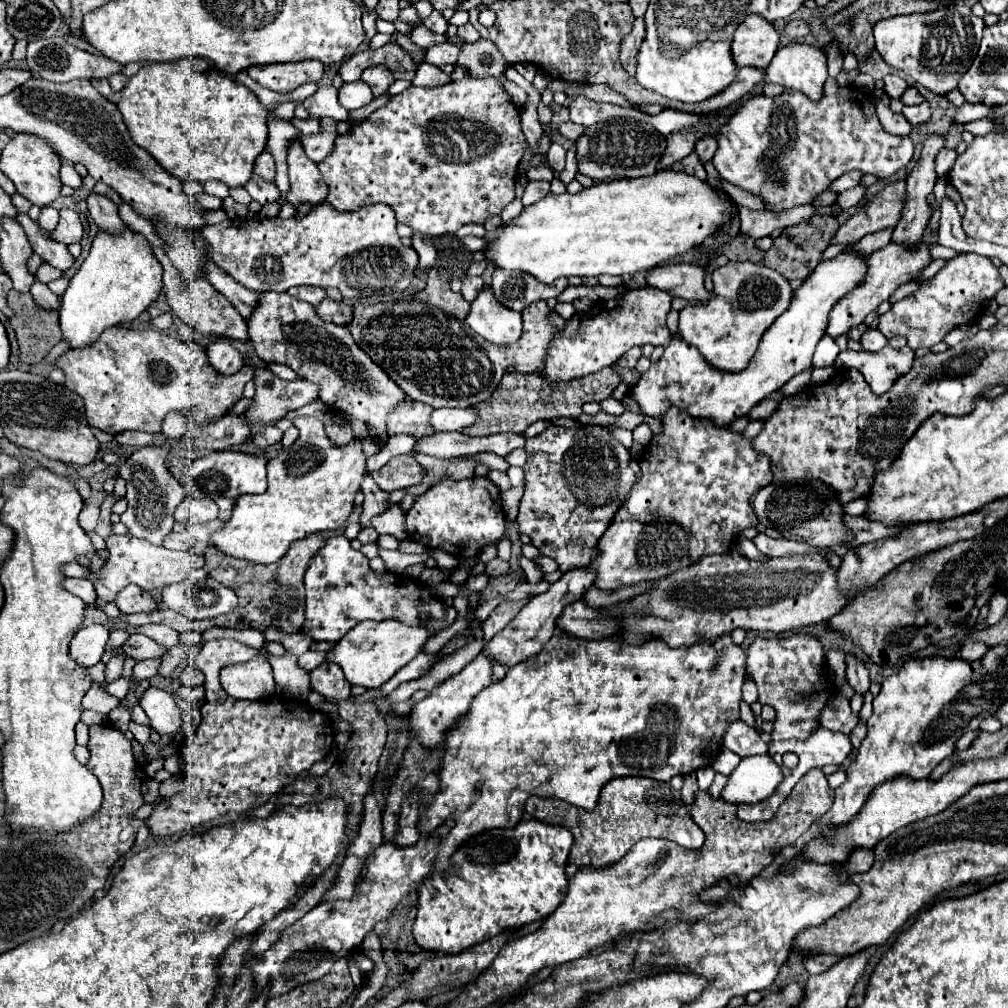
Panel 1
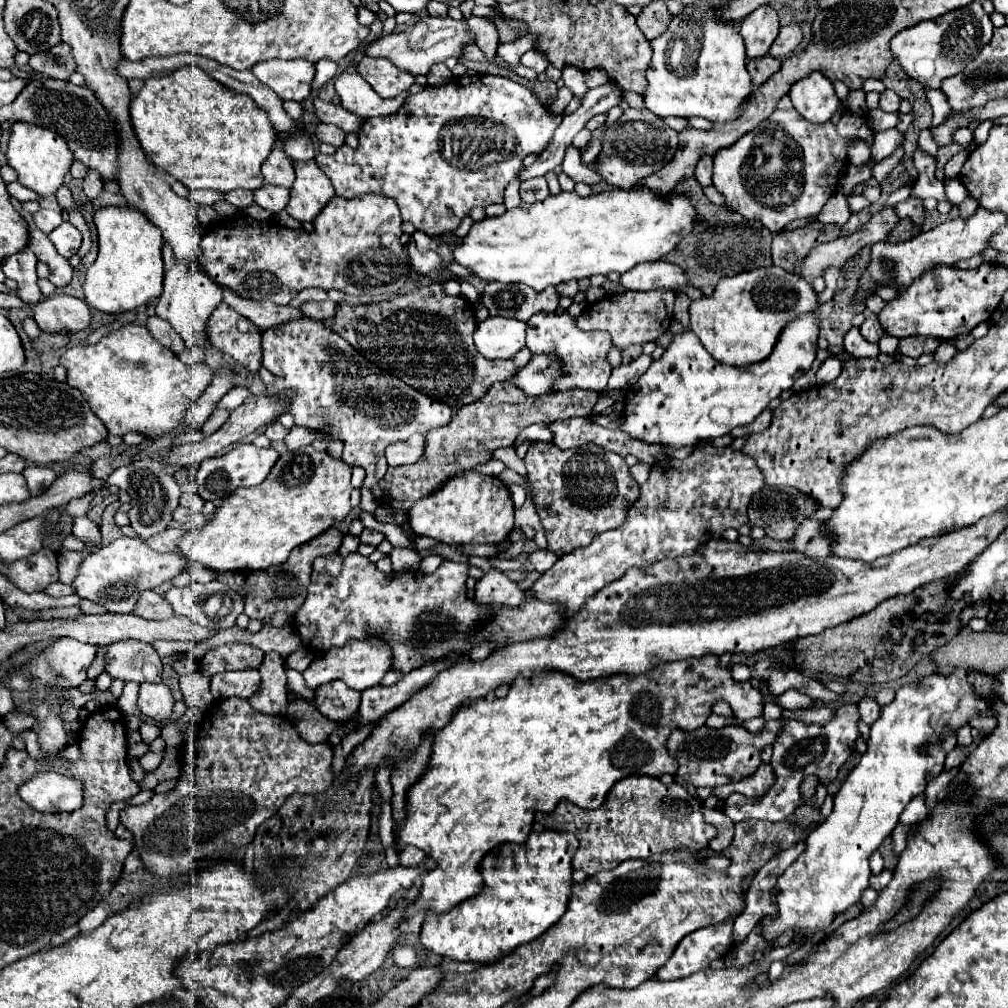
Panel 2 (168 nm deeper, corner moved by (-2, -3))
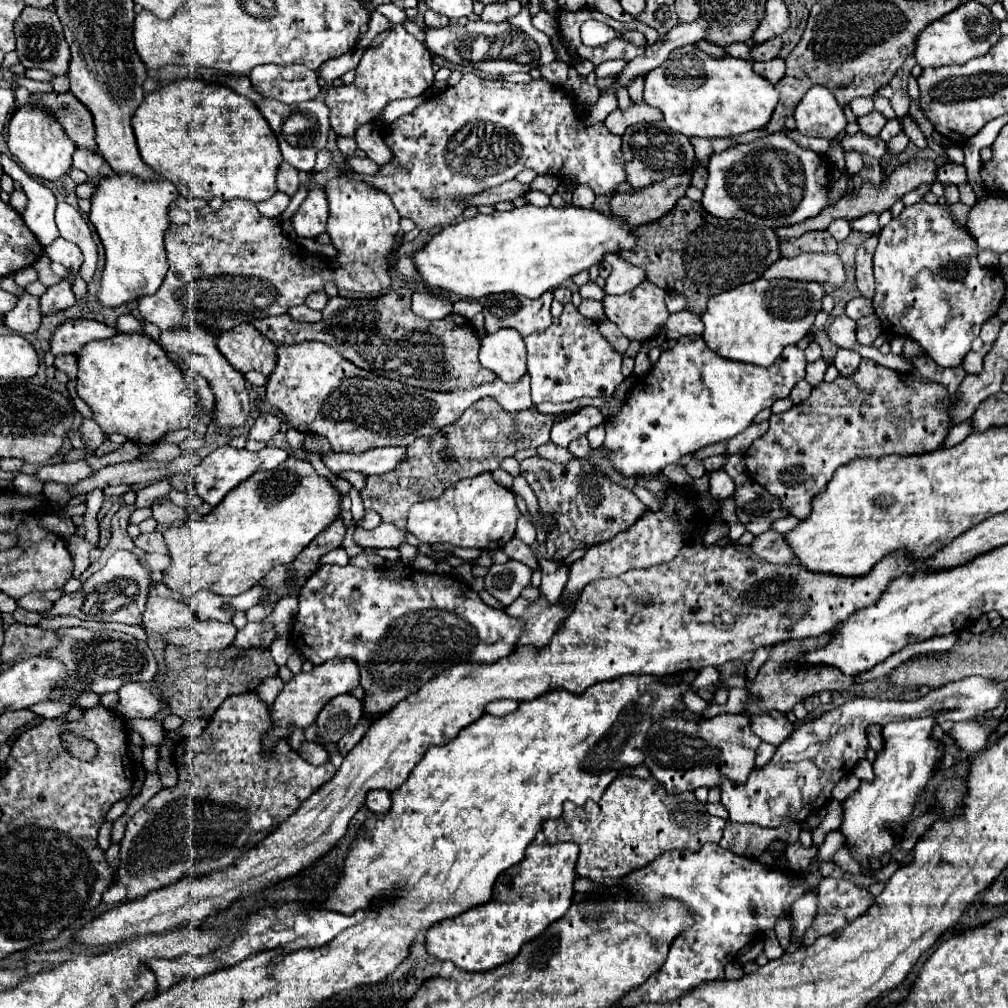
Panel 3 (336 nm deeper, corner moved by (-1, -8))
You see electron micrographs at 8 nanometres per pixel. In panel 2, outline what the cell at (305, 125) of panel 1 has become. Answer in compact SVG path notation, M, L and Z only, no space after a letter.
M319 123L319 125L315 125L315 135L319 137L319 141L331 143L331 145L335 145L335 147L341 147L341 145L345 143L345 133L343 133L337 125Z

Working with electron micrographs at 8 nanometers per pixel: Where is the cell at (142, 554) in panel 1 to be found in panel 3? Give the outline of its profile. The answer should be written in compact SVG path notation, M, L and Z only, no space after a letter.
M120 550L108 562L92 574L78 592L64 594L56 600L54 608L48 610L48 616L76 616L80 620L96 622L122 622L122 624L142 624L142 612L152 588L150 570L140 562L134 552Z

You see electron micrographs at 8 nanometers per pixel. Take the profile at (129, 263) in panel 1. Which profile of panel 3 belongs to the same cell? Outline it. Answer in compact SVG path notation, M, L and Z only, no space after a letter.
M110 176L96 186L96 192L92 196L90 222L94 224L98 236L102 236L102 246L106 250L106 264L98 286L98 302L104 308L118 308L122 304L140 300L142 296L158 292L168 270L164 245L165 233L170 226L168 211L178 196L180 192L172 182L140 182L134 176Z

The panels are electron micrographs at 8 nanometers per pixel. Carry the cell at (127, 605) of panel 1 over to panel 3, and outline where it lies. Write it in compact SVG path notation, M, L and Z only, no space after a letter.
M148 596L146 610L142 614L142 626L152 632L168 632L174 628L188 628L194 622L194 612L188 604L176 598Z

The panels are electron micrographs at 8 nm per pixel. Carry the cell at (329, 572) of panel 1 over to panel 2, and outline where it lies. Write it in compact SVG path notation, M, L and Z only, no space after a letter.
M339 553L317 557L313 563L309 595L303 607L299 607L299 611L295 613L295 627L303 641L303 647L313 653L325 653L335 645L341 647L349 639L379 637L391 647L393 653L391 669L409 673L435 659L445 659L445 655L451 653L465 657L471 653L475 645L485 641L491 645L509 645L517 641L529 641L535 637L555 635L565 625L565 619L561 619L561 611L557 611L553 603L531 601L519 607L481 605L467 597L465 587L467 577L469 577L469 565L453 561L445 561L431 575L421 571L403 571L397 575L385 575L375 567L375 563L371 563L367 557L359 553L351 553L347 557L341 557Z

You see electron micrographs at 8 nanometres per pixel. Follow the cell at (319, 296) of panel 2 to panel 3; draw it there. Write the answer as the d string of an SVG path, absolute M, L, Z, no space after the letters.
M312 292L312 294L306 298L306 306L312 308L312 310L324 310L326 304L328 304L326 292Z

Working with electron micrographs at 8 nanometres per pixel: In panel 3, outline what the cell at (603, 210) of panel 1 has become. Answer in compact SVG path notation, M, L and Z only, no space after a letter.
M528 204L488 216L476 214L470 220L462 220L458 224L442 228L422 250L414 254L414 262L422 280L430 288L442 288L468 298L480 298L500 292L514 292L536 298L544 292L554 290L564 280L580 274L582 270L590 270L592 266L602 264L606 254L620 254L632 248L636 248L636 234L626 220L620 220L620 216L606 216L594 208L578 208L572 204L564 208L536 208Z

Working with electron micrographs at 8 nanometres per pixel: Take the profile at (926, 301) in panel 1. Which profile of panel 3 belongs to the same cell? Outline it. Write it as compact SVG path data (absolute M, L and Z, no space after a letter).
M918 202L914 206L906 206L900 216L882 228L874 252L876 296L872 302L886 334L916 340L940 366L960 366L972 340L980 334L982 324L996 316L1000 304L1004 302L1006 282L1000 272L978 264L978 250L972 236L952 220L948 208L950 204Z

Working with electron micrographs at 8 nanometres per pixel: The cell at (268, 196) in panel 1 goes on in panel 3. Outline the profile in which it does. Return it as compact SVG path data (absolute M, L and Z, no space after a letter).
M276 192L276 194L274 194L270 200L264 200L264 202L256 204L256 206L258 206L258 210L260 210L260 214L262 214L262 216L268 216L268 218L276 218L276 216L280 216L280 214L286 210L288 202L290 202L288 194Z

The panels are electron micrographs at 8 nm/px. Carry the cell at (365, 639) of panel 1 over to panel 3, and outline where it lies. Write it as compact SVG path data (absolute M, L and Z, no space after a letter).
M328 660L328 662L320 664L320 666L314 666L312 672L308 672L308 674L306 674L306 672L296 674L288 684L284 684L284 690L278 694L278 698L276 698L274 704L272 704L270 716L272 716L272 720L276 722L278 728L274 728L274 730L266 736L264 748L272 748L274 742L276 742L280 736L282 736L282 738L288 738L288 726L290 726L290 724L296 724L296 726L300 726L300 728L310 726L310 724L316 720L316 716L318 716L318 712L322 710L322 706L324 706L330 698L334 698L334 696L338 696L338 694L348 694L348 692L352 692L358 684L360 684L360 670L356 668L356 662L352 662L352 660Z

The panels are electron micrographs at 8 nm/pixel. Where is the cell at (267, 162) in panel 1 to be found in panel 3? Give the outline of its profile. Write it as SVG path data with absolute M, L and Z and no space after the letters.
M282 162L276 174L276 186L280 192L294 196L300 186L300 172L296 172L296 168L292 168L288 162Z

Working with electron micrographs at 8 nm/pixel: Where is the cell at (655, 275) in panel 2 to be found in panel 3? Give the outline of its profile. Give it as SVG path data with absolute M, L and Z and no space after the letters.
M608 256L606 260L612 266L612 272L606 278L606 286L604 286L606 294L616 294L616 296L626 294L632 288L636 288L640 282L646 280L644 268L632 266L632 264L624 262L624 258L620 258L620 256Z

